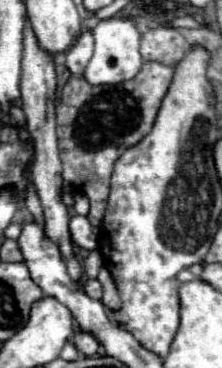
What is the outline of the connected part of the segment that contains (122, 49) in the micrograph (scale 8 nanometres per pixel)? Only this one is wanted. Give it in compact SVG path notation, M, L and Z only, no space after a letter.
M112 17L112 19L104 19L100 21L94 29L94 55L90 59L90 63L84 69L84 79L90 85L118 85L122 81L134 79L134 75L138 75L138 71L142 69L142 55L140 55L140 31L136 27L136 23L128 17Z

